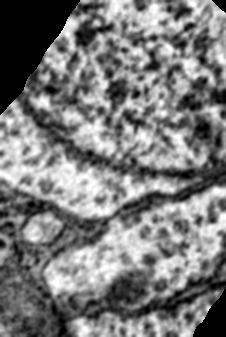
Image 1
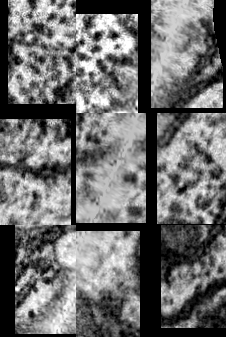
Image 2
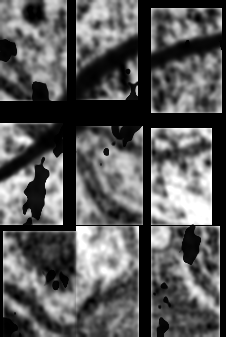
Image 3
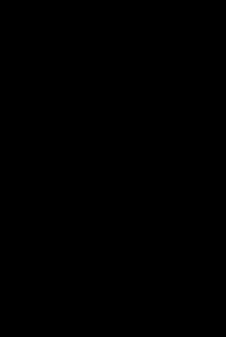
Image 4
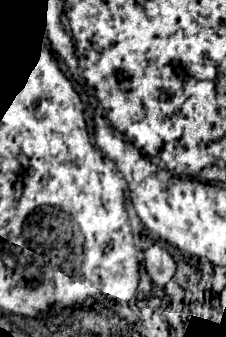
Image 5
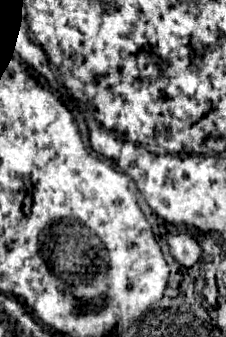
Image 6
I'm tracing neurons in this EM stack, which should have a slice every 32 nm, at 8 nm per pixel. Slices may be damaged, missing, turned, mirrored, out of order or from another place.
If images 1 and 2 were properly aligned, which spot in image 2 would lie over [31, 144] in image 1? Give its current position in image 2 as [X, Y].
[0, 190]

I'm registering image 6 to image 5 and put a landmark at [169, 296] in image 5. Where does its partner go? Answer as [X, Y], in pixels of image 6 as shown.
[198, 277]

